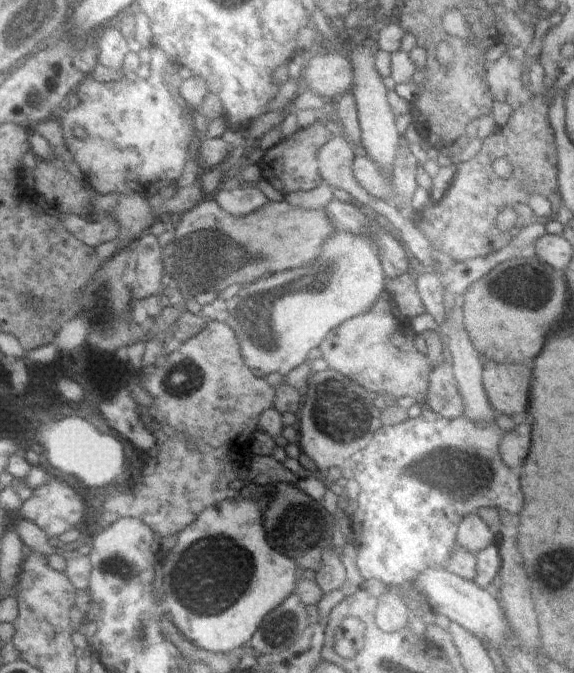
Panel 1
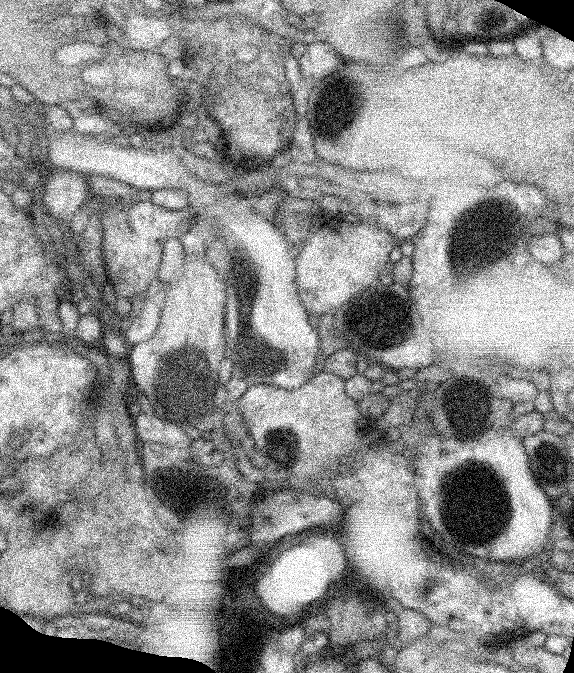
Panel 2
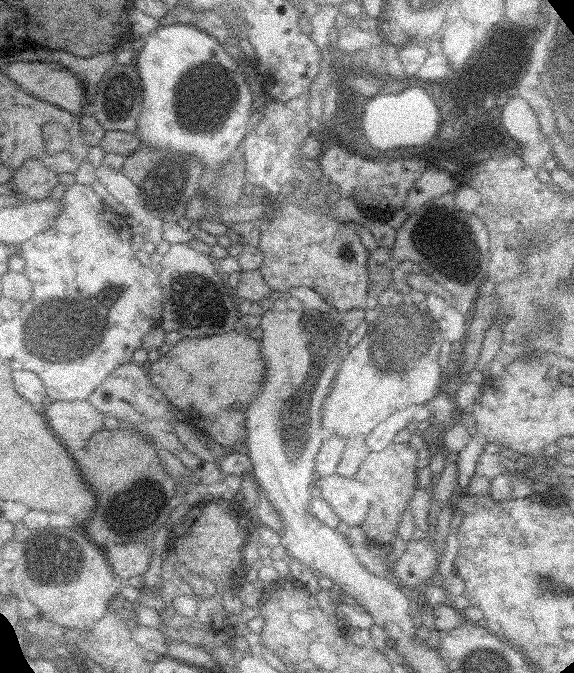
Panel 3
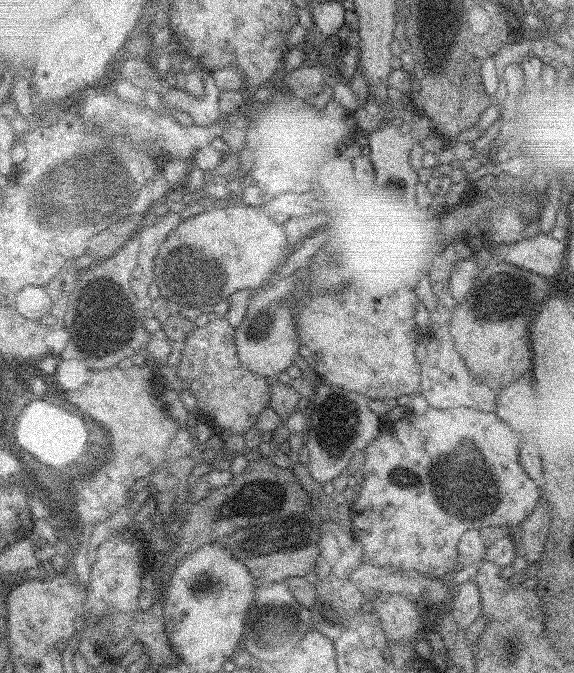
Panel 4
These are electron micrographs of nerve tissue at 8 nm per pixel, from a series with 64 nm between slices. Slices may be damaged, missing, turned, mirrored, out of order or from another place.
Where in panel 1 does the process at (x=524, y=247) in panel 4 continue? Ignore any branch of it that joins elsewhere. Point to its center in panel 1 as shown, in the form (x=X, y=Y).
(x=555, y=252)

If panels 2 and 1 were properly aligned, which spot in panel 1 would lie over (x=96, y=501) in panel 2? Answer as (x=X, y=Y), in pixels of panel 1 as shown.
(x=59, y=230)

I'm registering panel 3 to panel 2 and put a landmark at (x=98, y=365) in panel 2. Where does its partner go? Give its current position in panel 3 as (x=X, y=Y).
(x=466, y=403)

